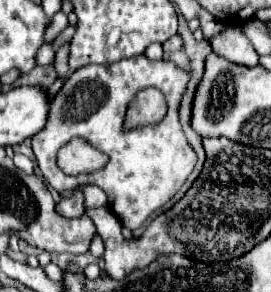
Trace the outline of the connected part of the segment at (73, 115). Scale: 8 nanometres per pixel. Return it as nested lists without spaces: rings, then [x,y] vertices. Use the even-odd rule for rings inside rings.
[[[145,54],[113,64],[89,64],[85,68],[77,68],[67,78],[65,86],[55,94],[47,128],[33,136],[33,152],[37,156],[41,174],[57,192],[81,184],[99,186],[101,190],[105,190],[109,208],[119,218],[119,222],[129,230],[141,228],[157,208],[165,206],[177,194],[177,190],[185,184],[197,164],[197,154],[189,146],[179,122],[181,96],[187,90],[187,84],[187,70],[181,70],[175,62],[169,60],[149,60]],[[151,86],[159,88],[165,96],[165,118],[159,124],[123,130],[129,102],[137,92]],[[75,136],[87,138],[91,146],[105,152],[109,156],[109,164],[93,174],[67,176],[65,172],[61,172],[55,162],[57,150]]]

